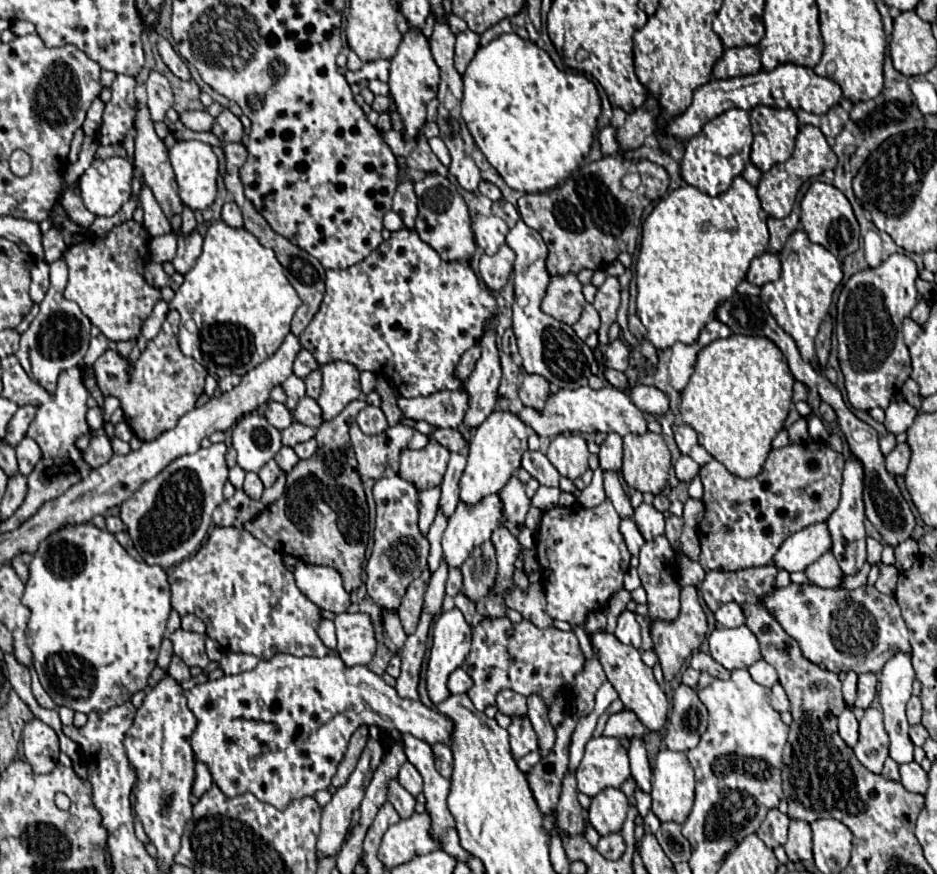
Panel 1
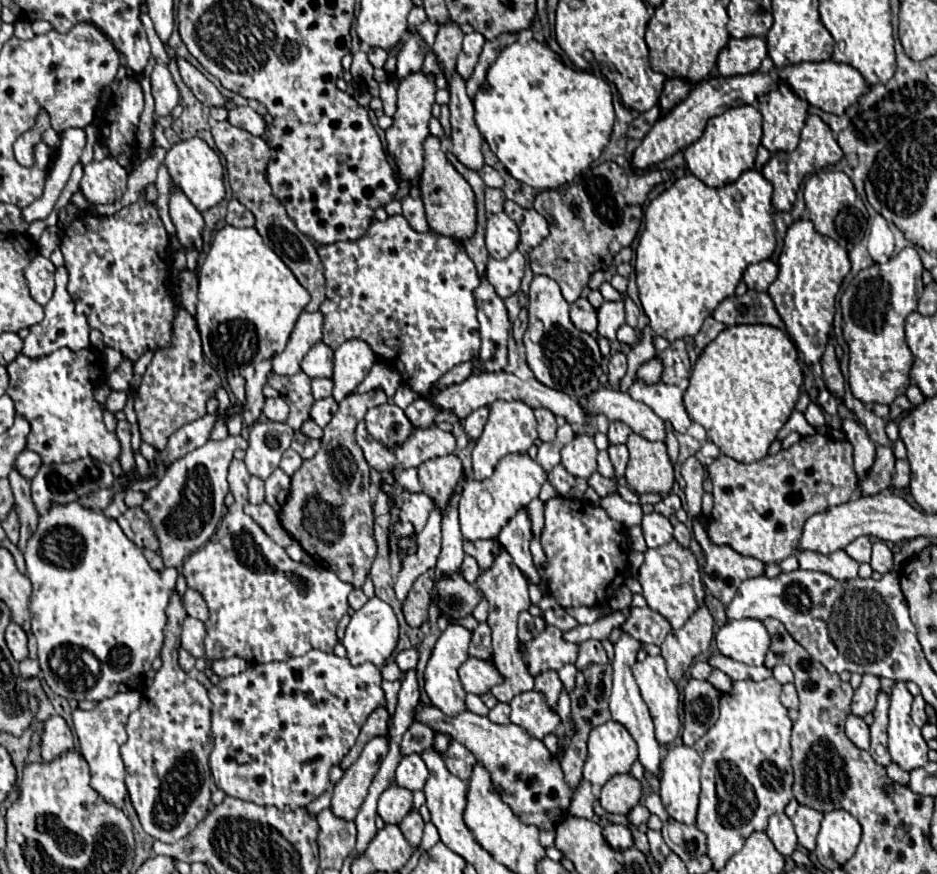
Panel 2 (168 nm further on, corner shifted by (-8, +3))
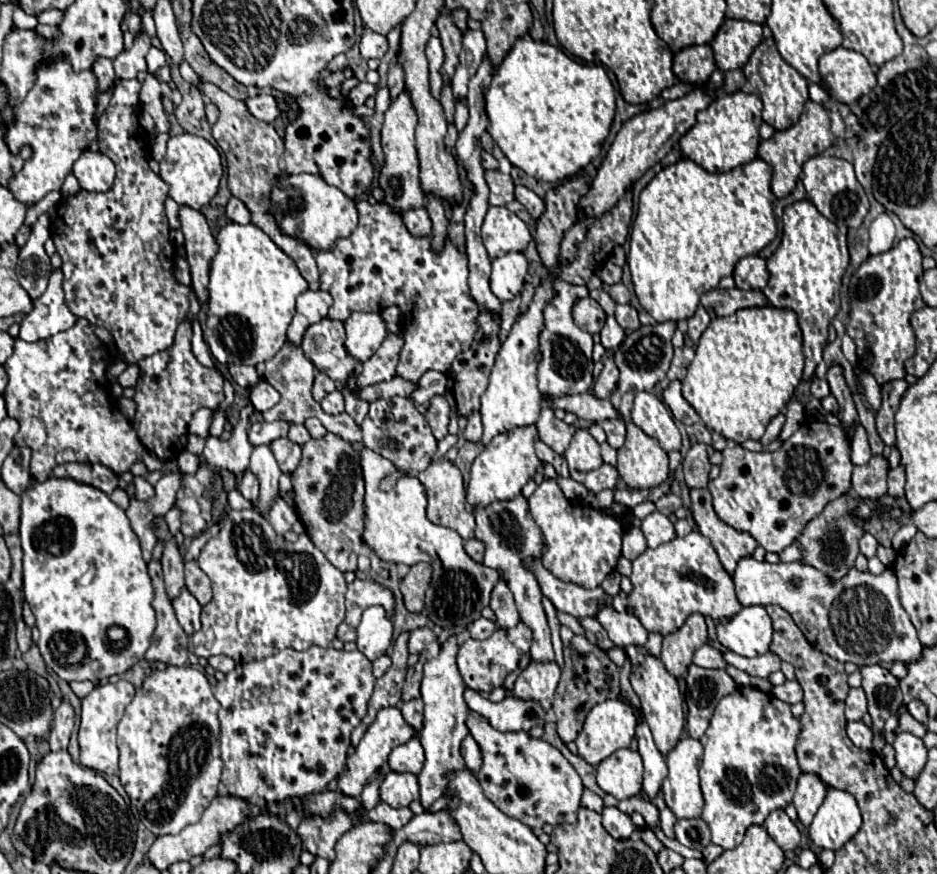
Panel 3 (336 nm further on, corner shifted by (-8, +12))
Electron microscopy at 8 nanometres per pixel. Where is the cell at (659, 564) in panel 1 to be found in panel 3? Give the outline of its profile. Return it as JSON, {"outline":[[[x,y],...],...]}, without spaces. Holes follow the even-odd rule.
{"outline":[[[692,531],[686,537],[676,537],[656,549],[646,549],[632,561],[630,581],[634,591],[628,595],[628,609],[632,609],[648,631],[658,631],[662,635],[682,627],[692,613],[724,619],[742,609],[730,575],[720,565],[710,541],[698,531]]]}

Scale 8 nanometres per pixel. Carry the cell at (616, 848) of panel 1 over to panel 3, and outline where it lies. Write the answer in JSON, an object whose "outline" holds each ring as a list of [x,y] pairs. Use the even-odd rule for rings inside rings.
{"outline":[[[604,807],[602,811],[602,825],[614,839],[628,839],[634,833],[634,823],[630,815],[622,813],[616,807]]]}

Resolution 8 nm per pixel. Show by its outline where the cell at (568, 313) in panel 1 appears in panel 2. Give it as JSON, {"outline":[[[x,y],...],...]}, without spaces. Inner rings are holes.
{"outline":[[[578,298],[572,306],[570,306],[570,318],[574,322],[574,326],[582,332],[592,334],[598,326],[598,318],[596,318],[596,310],[590,306],[590,302],[586,298]]]}

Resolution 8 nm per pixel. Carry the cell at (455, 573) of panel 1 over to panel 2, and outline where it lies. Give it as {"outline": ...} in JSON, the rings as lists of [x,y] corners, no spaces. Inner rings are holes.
{"outline":[[[464,556],[464,562],[462,562],[462,574],[464,574],[464,578],[468,580],[468,582],[476,582],[476,578],[478,578],[478,574],[480,574],[480,568],[478,568],[478,562],[476,562],[476,558],[472,558],[472,556]]]}

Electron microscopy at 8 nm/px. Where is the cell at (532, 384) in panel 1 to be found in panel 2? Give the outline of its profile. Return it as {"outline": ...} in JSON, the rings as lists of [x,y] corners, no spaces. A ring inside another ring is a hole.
{"outline":[[[544,408],[534,410],[536,420],[538,420],[538,438],[542,442],[554,442],[556,440],[556,418],[552,412],[546,412]]]}

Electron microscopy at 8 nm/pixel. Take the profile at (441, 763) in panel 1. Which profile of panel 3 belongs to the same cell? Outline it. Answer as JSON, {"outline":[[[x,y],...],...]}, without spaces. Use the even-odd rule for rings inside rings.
{"outline":[[[466,735],[466,739],[462,741],[462,757],[464,757],[464,763],[466,763],[466,769],[470,769],[472,773],[476,773],[482,765],[482,755],[480,755],[480,749],[476,745],[476,741]]]}

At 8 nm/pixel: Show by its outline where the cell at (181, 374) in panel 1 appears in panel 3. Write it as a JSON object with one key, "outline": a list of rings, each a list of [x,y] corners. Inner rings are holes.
{"outline":[[[184,319],[178,325],[174,345],[166,351],[154,353],[138,363],[140,377],[136,383],[136,415],[132,427],[136,429],[142,445],[152,451],[160,461],[176,459],[180,451],[186,447],[188,437],[188,421],[192,419],[194,411],[200,407],[214,409],[224,401],[224,377],[218,369],[204,367],[196,361],[190,349],[192,339],[192,323]]]}

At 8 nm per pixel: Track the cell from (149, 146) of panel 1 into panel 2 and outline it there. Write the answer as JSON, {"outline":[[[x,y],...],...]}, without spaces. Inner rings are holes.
{"outline":[[[174,188],[170,194],[170,216],[176,226],[176,236],[182,248],[188,250],[194,246],[198,252],[202,252],[202,246],[204,246],[202,244],[202,230],[204,230],[202,214],[190,204],[190,200],[186,200],[186,196],[182,196],[182,192],[174,192]]]}

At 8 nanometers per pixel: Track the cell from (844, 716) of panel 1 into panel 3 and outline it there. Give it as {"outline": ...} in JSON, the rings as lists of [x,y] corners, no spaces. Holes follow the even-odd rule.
{"outline":[[[848,721],[846,729],[848,729],[850,741],[852,741],[856,747],[860,747],[860,749],[870,749],[870,747],[872,747],[872,737],[874,737],[874,733],[872,733],[872,729],[870,729],[864,721]]]}

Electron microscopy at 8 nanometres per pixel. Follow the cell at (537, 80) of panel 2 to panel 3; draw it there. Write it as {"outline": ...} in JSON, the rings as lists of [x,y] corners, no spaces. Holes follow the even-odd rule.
{"outline":[[[524,35],[520,37],[514,47],[508,51],[508,55],[504,57],[504,61],[496,67],[494,71],[494,77],[492,77],[492,85],[486,89],[486,113],[488,113],[488,119],[490,119],[490,127],[488,127],[488,133],[492,135],[492,139],[496,141],[496,145],[502,149],[502,153],[510,159],[510,163],[518,169],[522,169],[524,173],[540,179],[540,181],[560,181],[564,177],[570,177],[574,173],[578,173],[580,169],[584,169],[594,157],[598,157],[600,149],[602,149],[602,143],[604,139],[608,137],[608,131],[610,131],[610,125],[612,125],[612,119],[614,119],[614,109],[616,109],[616,101],[614,101],[614,87],[604,71],[604,67],[600,65],[588,65],[588,63],[576,63],[574,59],[570,59],[560,47],[552,47],[548,45],[546,41],[534,41],[530,35]]]}

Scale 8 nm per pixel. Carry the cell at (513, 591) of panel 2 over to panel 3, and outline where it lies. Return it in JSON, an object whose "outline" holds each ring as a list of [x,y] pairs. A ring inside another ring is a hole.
{"outline":[[[502,571],[498,573],[500,573],[500,579],[492,591],[490,609],[496,615],[498,627],[516,627],[520,623],[518,609],[514,607],[514,597],[510,595],[510,587],[506,587],[506,579],[502,579]]]}

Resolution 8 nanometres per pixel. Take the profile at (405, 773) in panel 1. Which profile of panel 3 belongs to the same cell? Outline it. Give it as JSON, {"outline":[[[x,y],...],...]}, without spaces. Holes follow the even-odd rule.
{"outline":[[[414,737],[406,741],[404,745],[398,745],[396,749],[392,749],[388,757],[388,767],[396,773],[418,775],[418,771],[422,771],[422,759],[424,759],[422,745],[418,743],[418,737]]]}

